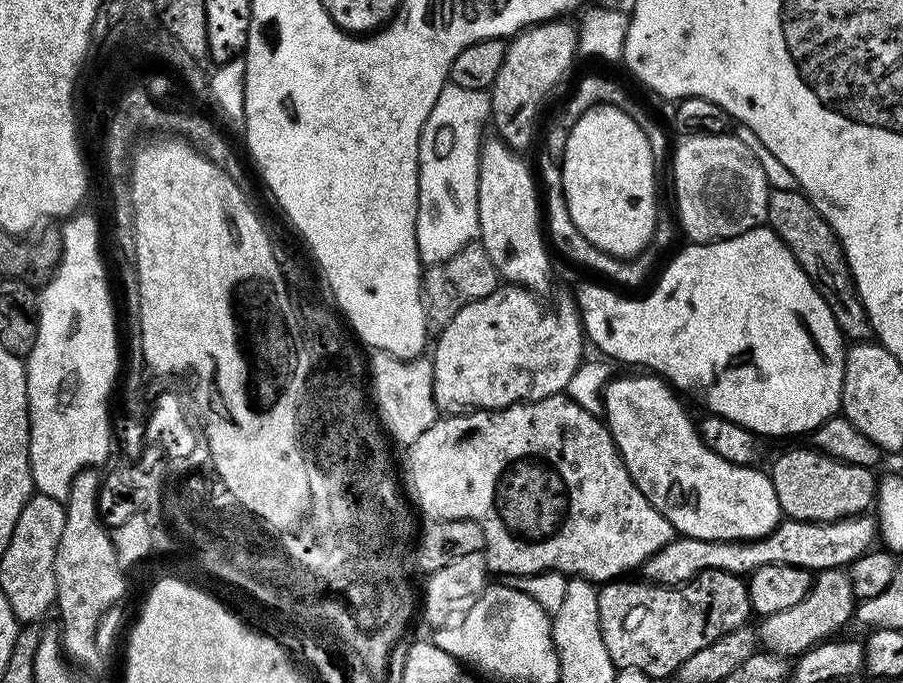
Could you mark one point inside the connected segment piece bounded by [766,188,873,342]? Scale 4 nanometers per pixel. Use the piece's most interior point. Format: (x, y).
(798, 224)

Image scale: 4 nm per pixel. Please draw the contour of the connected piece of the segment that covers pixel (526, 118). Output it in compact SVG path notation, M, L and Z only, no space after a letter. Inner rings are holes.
M557 18L544 24L534 24L507 41L502 66L498 66L498 74L490 89L490 124L497 128L493 129L509 148L525 150L531 146L536 136L536 119L548 91L571 70L572 59L577 59L578 28L570 21Z

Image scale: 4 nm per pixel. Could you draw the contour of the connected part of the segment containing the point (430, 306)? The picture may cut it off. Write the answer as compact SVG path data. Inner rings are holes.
M478 242L467 244L465 248L459 248L443 264L429 267L423 273L422 295L426 315L433 325L443 326L451 320L455 312L476 300L486 299L490 293L497 291L497 288L496 267L494 262L490 262L490 254L486 254L486 250Z

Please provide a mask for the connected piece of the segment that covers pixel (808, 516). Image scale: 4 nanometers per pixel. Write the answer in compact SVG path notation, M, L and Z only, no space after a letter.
M808 446L782 453L770 467L770 475L780 511L789 520L819 524L847 520L849 516L867 513L876 499L878 476L873 469L835 460Z

